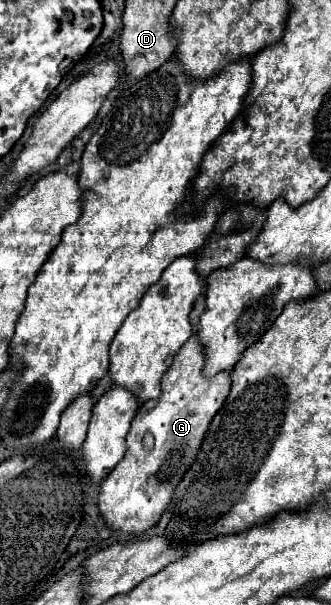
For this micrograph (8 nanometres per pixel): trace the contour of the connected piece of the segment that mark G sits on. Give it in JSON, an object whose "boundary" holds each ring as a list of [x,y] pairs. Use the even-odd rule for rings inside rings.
{"boundary":[[[193,334],[177,352],[171,368],[163,374],[161,396],[139,406],[127,434],[127,454],[101,484],[99,512],[107,528],[123,530],[127,534],[143,534],[159,522],[163,510],[171,504],[175,484],[179,484],[183,472],[187,472],[195,460],[199,444],[207,432],[207,424],[219,406],[223,406],[231,388],[229,372],[207,378],[203,376],[203,362],[203,348],[199,338]],[[145,432],[155,436],[155,448],[151,452],[145,452],[141,444]]]}

